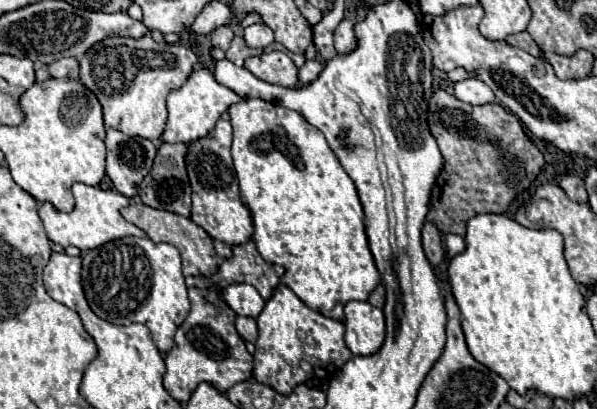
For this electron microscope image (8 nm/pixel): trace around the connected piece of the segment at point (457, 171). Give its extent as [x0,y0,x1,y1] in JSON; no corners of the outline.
[427,90,545,236]

